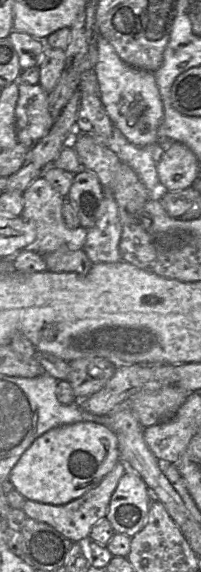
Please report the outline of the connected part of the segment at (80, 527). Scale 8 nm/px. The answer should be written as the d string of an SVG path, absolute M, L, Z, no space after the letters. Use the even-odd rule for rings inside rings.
M118 460L113 469L104 476L99 484L81 497L63 505L45 504L25 499L22 510L27 517L39 522L47 523L70 541L78 542L79 540L88 537L92 527L99 520L106 517L111 496L124 473L124 465L121 460Z

